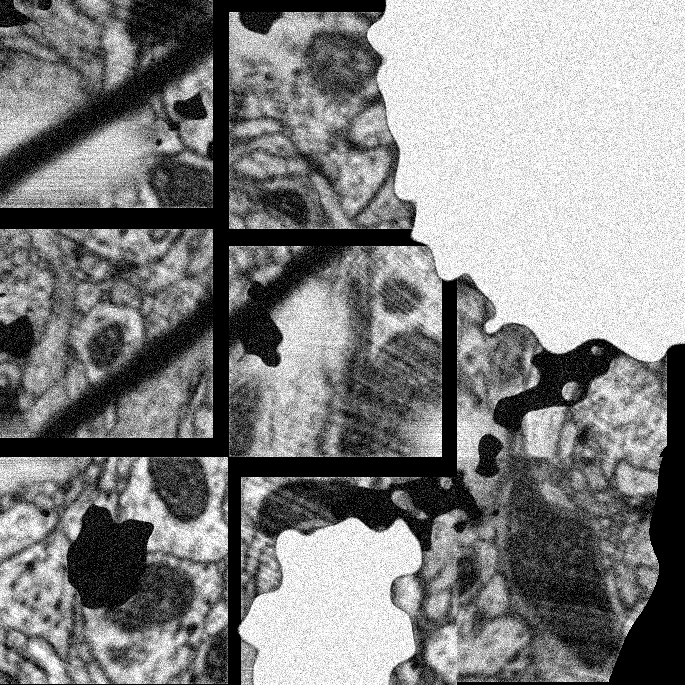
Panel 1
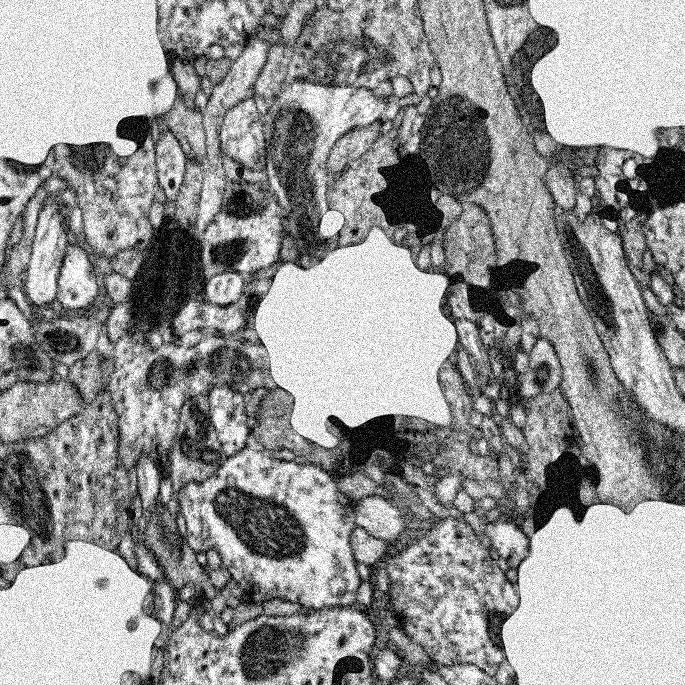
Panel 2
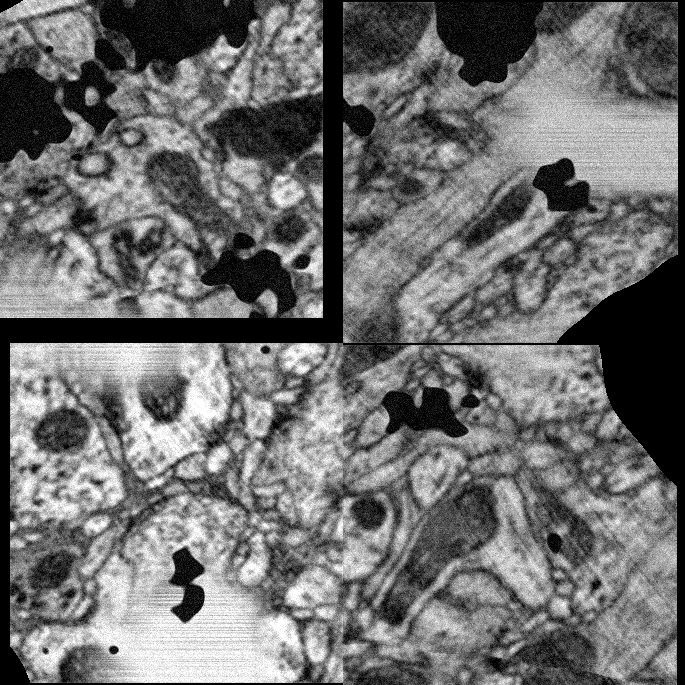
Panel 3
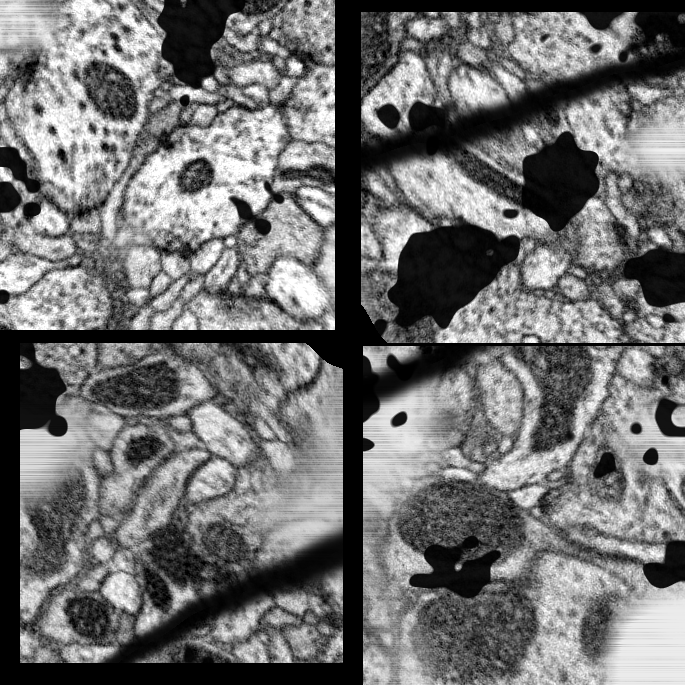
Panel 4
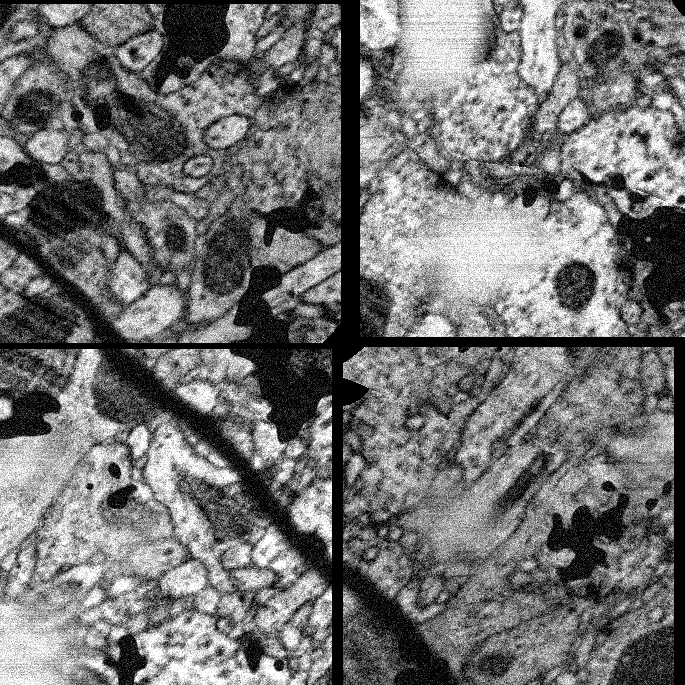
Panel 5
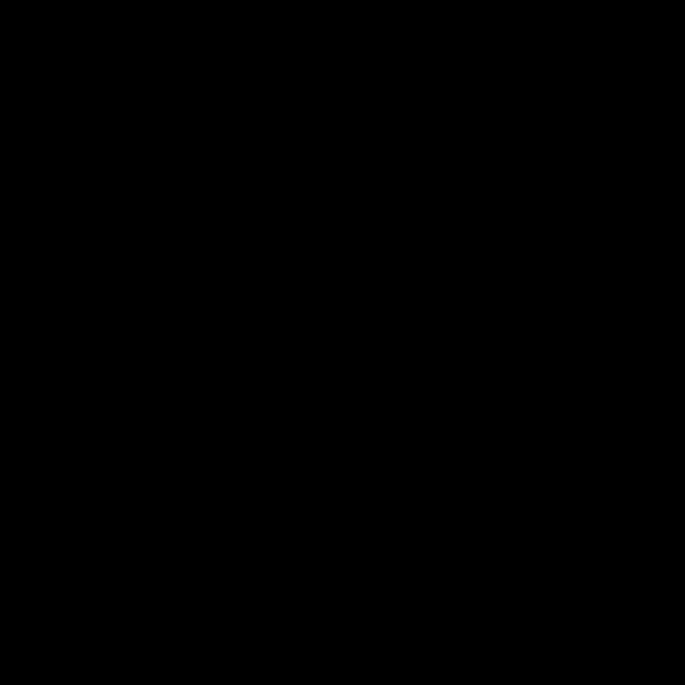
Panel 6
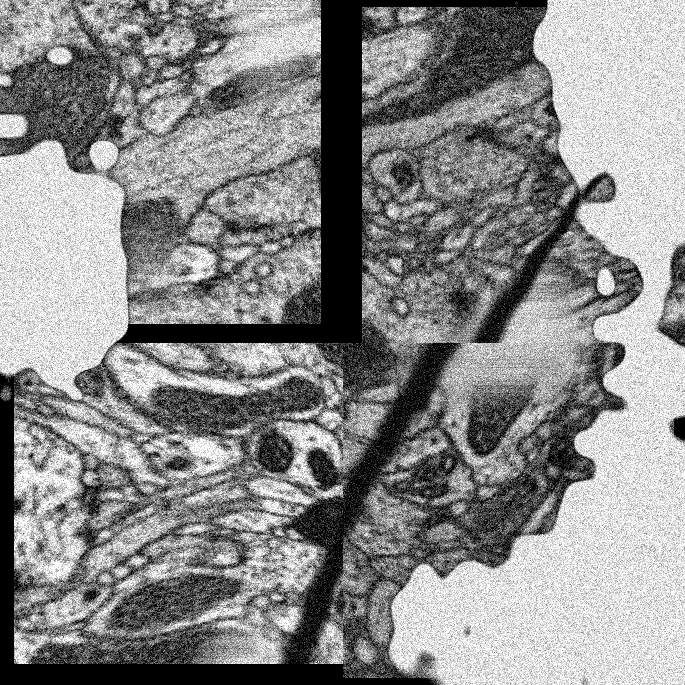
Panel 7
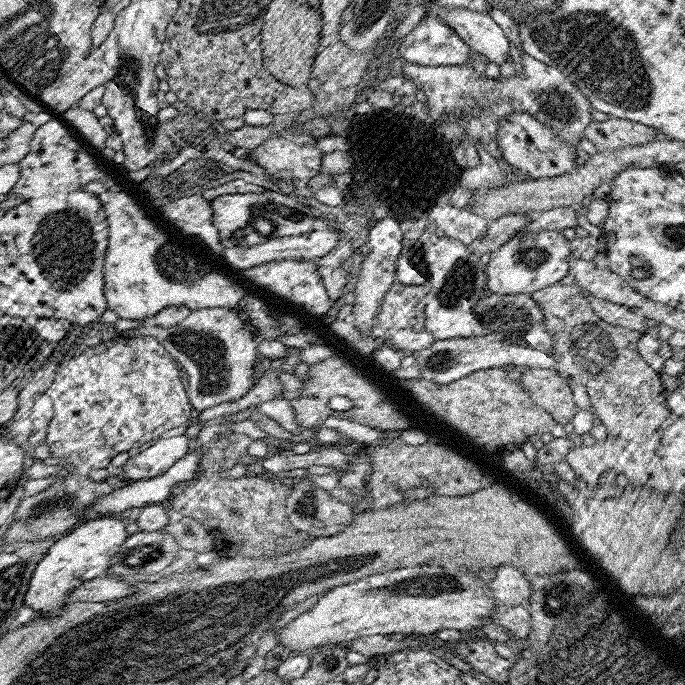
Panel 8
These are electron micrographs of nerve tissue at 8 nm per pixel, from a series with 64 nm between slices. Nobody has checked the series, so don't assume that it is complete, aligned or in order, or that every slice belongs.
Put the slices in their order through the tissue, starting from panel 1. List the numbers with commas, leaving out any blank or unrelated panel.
1, 8, 7, 2, 3, 5, 4

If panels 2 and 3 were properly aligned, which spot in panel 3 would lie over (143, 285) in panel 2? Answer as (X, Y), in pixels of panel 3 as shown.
(255, 112)

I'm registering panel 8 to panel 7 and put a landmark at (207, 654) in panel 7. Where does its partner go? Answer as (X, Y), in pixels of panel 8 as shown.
(546, 26)

